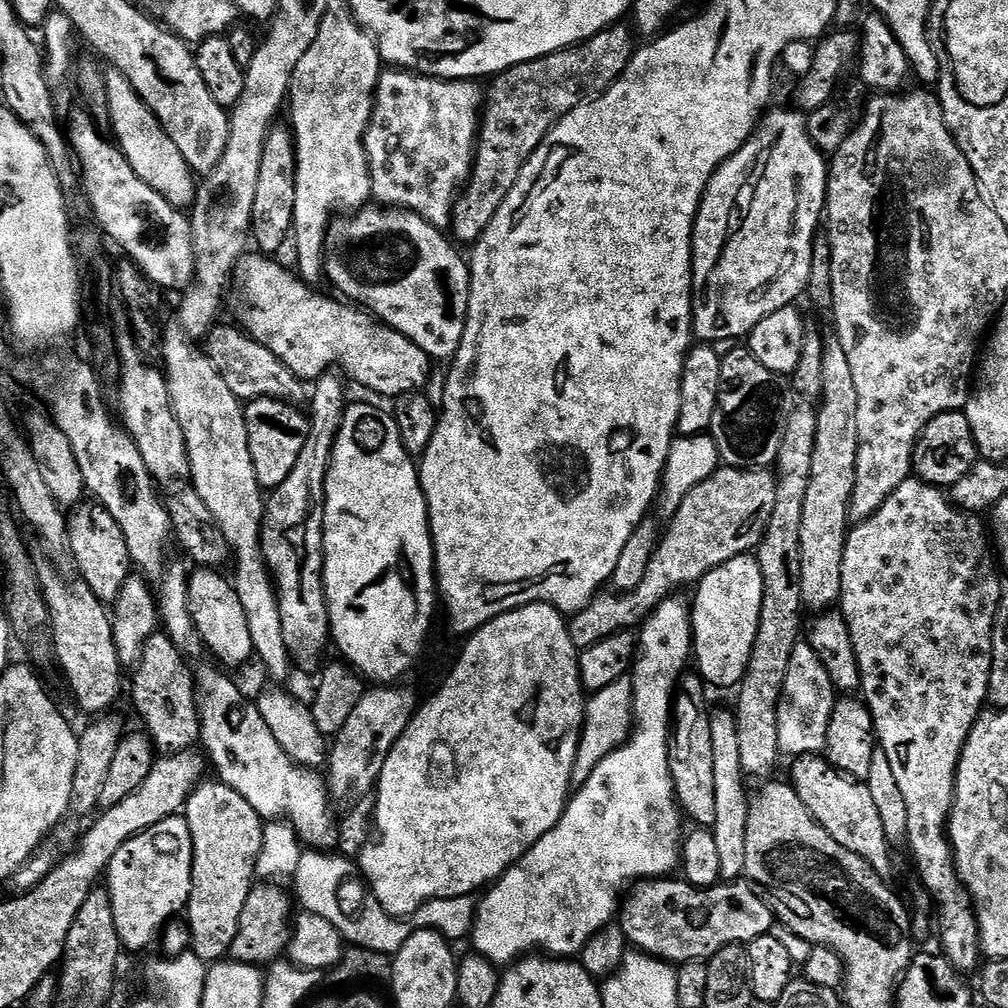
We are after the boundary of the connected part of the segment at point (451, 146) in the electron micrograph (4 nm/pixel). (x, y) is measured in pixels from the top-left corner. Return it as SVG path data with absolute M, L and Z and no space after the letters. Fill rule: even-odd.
M384 70L380 73L380 81L376 86L376 101L372 107L372 117L368 122L368 129L364 135L364 149L368 159L368 173L372 179L371 199L377 205L389 208L404 208L430 222L434 227L444 230L452 223L452 208L456 204L456 197L461 195L462 189L472 175L474 153L480 130L482 115L482 88L479 83L471 80L438 80L434 76L422 76L407 70Z

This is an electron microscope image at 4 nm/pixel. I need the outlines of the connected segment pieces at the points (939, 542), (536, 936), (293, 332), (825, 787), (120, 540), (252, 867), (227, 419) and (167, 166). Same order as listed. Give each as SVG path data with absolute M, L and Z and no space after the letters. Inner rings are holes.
M910 478L888 498L883 506L866 518L861 524L855 525L846 538L846 546L842 554L842 590L838 601L838 610L844 615L846 626L850 630L850 638L854 642L854 654L858 658L860 671L860 692L865 704L868 705L872 721L876 727L876 743L886 754L890 766L898 781L899 792L906 801L908 833L906 842L912 851L912 860L916 863L916 872L924 883L924 888L940 903L940 944L942 954L956 967L961 974L975 973L982 964L980 950L980 927L976 921L976 909L972 906L972 898L964 886L964 881L956 872L956 864L952 861L952 843L948 840L948 816L952 813L952 799L956 789L956 770L960 761L962 746L968 737L974 722L985 711L990 686L990 670L992 669L992 628L996 625L996 612L1000 609L1000 576L998 560L990 543L990 532L979 515L962 512L941 489L927 484L925 480Z
M680 594L669 595L639 629L638 651L630 669L632 730L627 740L606 754L606 758L594 766L590 778L571 793L562 818L558 818L554 827L542 834L532 849L479 897L481 900L476 904L470 933L471 951L475 955L485 956L497 966L511 966L529 954L547 954L552 958L579 957L589 938L617 919L622 897L629 886L637 880L667 877L671 873L668 871L679 865L682 813L676 803L670 774L668 740L672 737L672 695L676 693L676 682L694 656L692 613L689 601L682 597Z
M255 255L241 256L236 261L234 271L234 288L240 291L240 298L244 302L242 328L252 339L269 348L287 366L297 381L314 382L325 372L337 368L349 381L352 379L354 383L361 384L380 396L395 398L407 392L419 392L423 389L434 364L426 350L422 350L422 346L410 342L410 338L377 320L363 307L353 306L339 299L331 300L330 297L316 292L320 290L311 284L305 284L295 271L287 272L271 255Z
M820 754L797 756L791 764L790 783L798 798L802 798L806 810L810 810L813 818L832 835L834 842L866 858L866 862L870 862L876 872L888 874L892 868L893 845L883 829L882 819L878 816L877 805L867 783L845 776Z
M81 502L71 509L68 516L68 551L71 563L76 563L79 579L105 606L115 605L122 586L128 580L134 565L122 526L114 522L110 510L95 502Z
M219 780L201 781L189 796L184 817L192 838L191 892L186 918L192 934L190 950L205 964L225 959L238 932L242 909L256 882L265 821L254 806Z
M172 322L169 328L167 325L163 329L162 368L168 377L172 409L186 438L190 484L206 502L215 527L222 530L224 544L232 547L232 556L236 559L236 593L246 610L255 659L264 663L270 679L284 680L294 672L294 661L288 654L286 638L282 634L276 590L260 545L266 496L254 474L250 458L245 405L237 396L230 394L230 386L222 382L222 374L218 374L207 351L200 349L199 352L192 344L195 344L193 337L188 336L179 323Z
M112 70L105 75L104 81L108 124L113 132L111 135L122 154L126 154L130 166L134 166L134 174L138 174L138 178L142 178L146 186L158 190L158 194L162 194L162 198L166 198L166 202L173 204L176 209L191 209L196 201L197 181L194 179L192 167L188 165L186 158L182 158L182 153L178 151L178 146L174 146L170 134L166 134L150 106L146 106L134 86L130 86L130 78L126 78L126 74Z

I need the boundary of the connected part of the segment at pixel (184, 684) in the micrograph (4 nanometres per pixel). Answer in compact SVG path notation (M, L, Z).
M154 634L144 643L144 651L134 670L132 702L147 735L152 737L155 751L165 756L187 752L200 744L198 689L193 669L188 669L188 664L167 635Z

